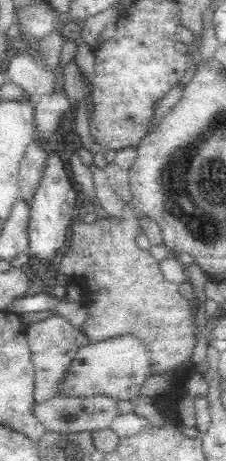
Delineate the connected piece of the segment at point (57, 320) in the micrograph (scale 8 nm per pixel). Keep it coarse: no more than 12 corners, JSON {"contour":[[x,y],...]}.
{"contour":[[51,315],[24,331],[35,372],[35,400],[80,348],[76,328]]}

